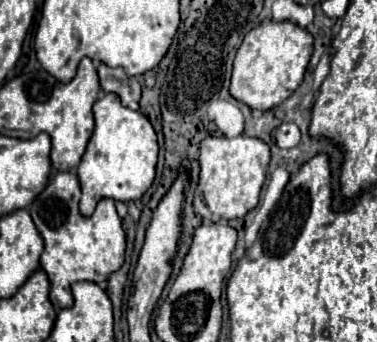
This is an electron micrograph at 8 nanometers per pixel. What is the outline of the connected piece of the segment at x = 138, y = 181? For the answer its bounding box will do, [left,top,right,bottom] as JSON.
[78,94,158,216]

